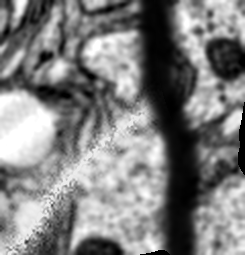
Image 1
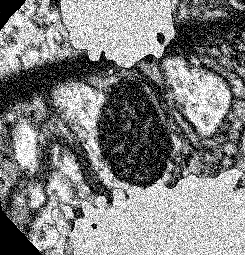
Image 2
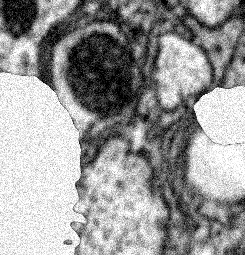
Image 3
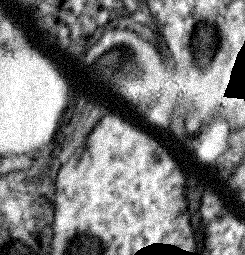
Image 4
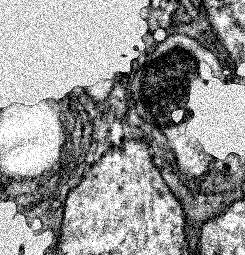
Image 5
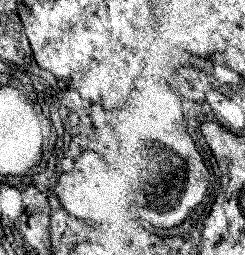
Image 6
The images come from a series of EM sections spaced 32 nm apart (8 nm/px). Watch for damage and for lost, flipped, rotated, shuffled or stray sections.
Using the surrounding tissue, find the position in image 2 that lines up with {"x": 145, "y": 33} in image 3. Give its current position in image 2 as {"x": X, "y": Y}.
{"x": 191, "y": 152}

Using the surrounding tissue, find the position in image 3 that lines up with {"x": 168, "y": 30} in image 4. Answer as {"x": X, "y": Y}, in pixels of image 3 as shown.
{"x": 60, "y": 12}

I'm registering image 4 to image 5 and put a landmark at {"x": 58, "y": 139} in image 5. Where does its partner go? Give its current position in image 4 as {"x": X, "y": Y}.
{"x": 55, "y": 105}

